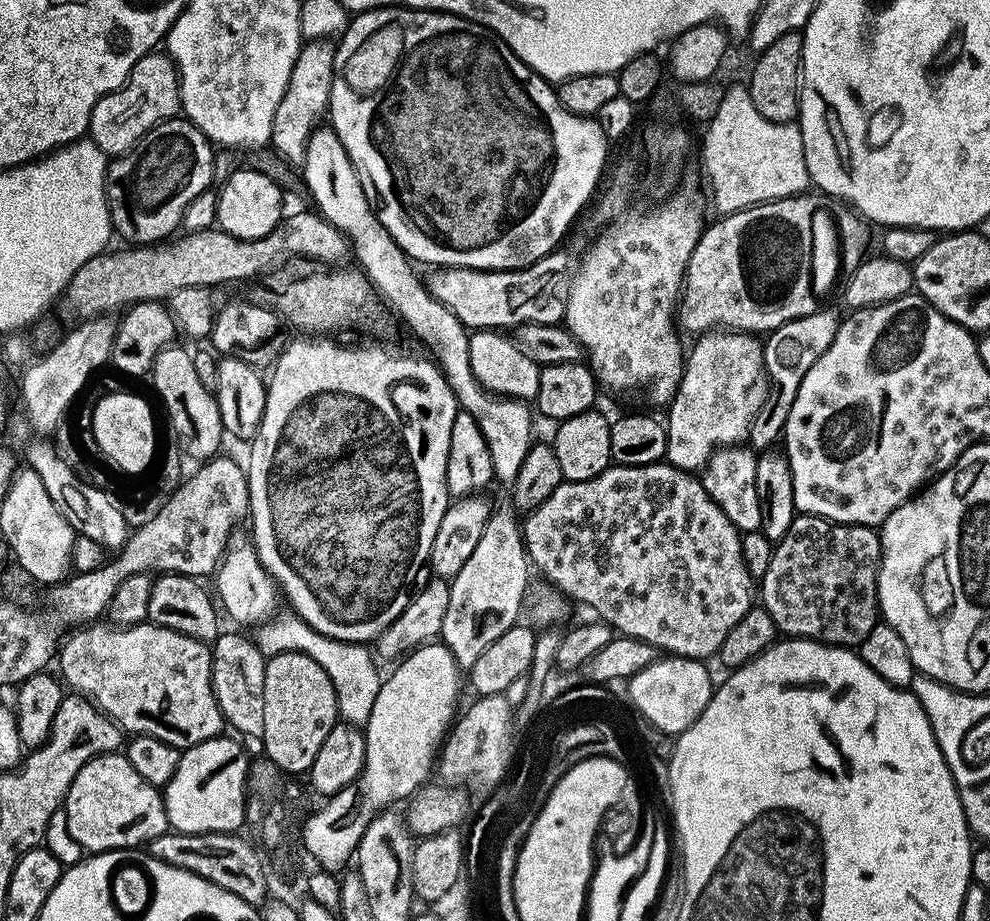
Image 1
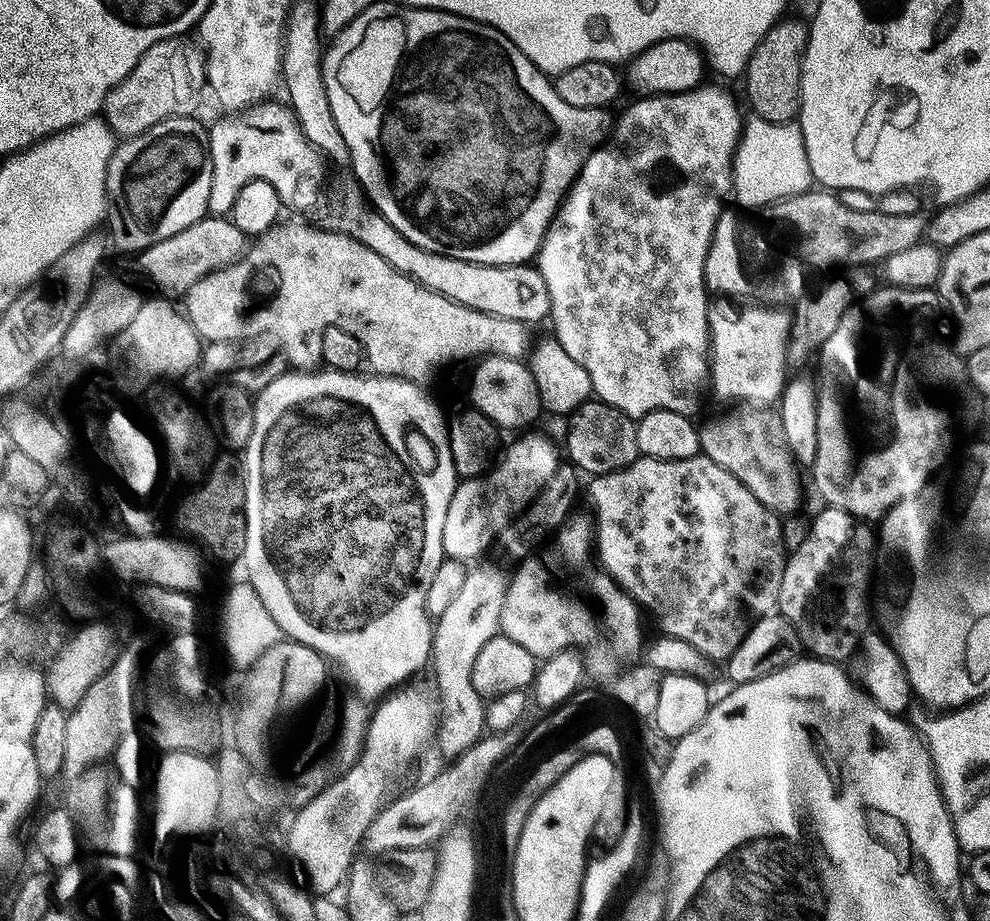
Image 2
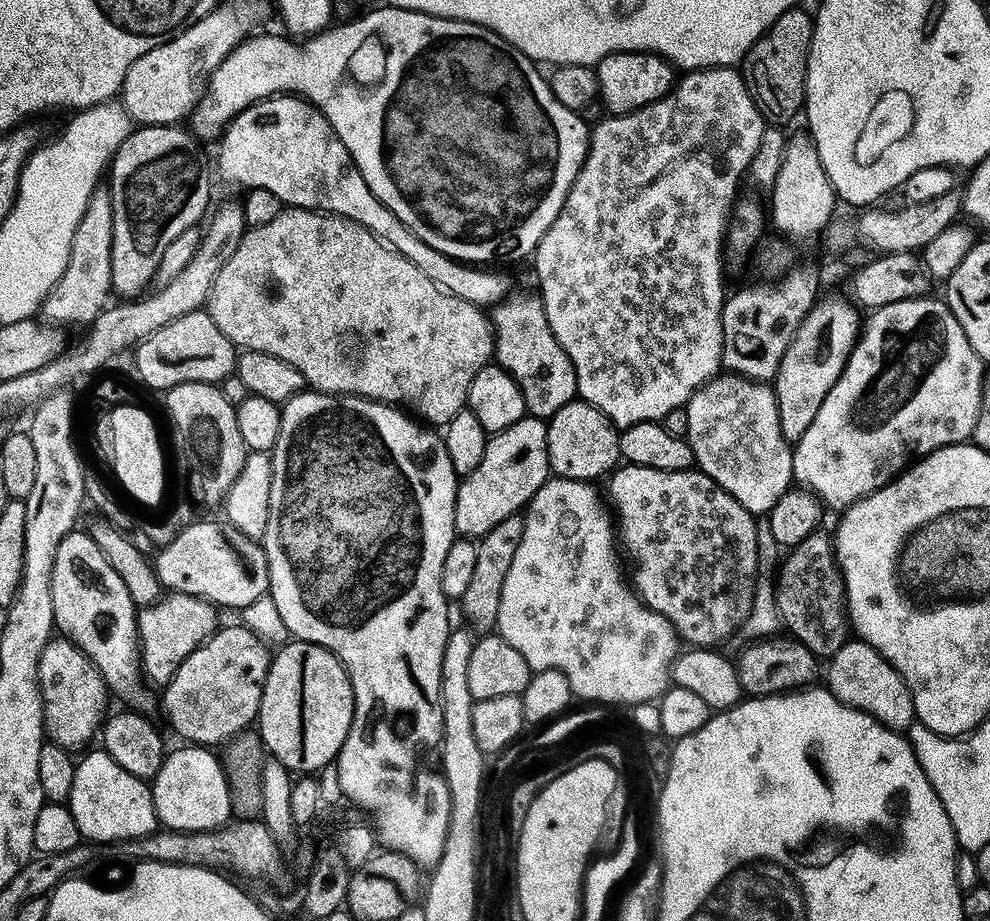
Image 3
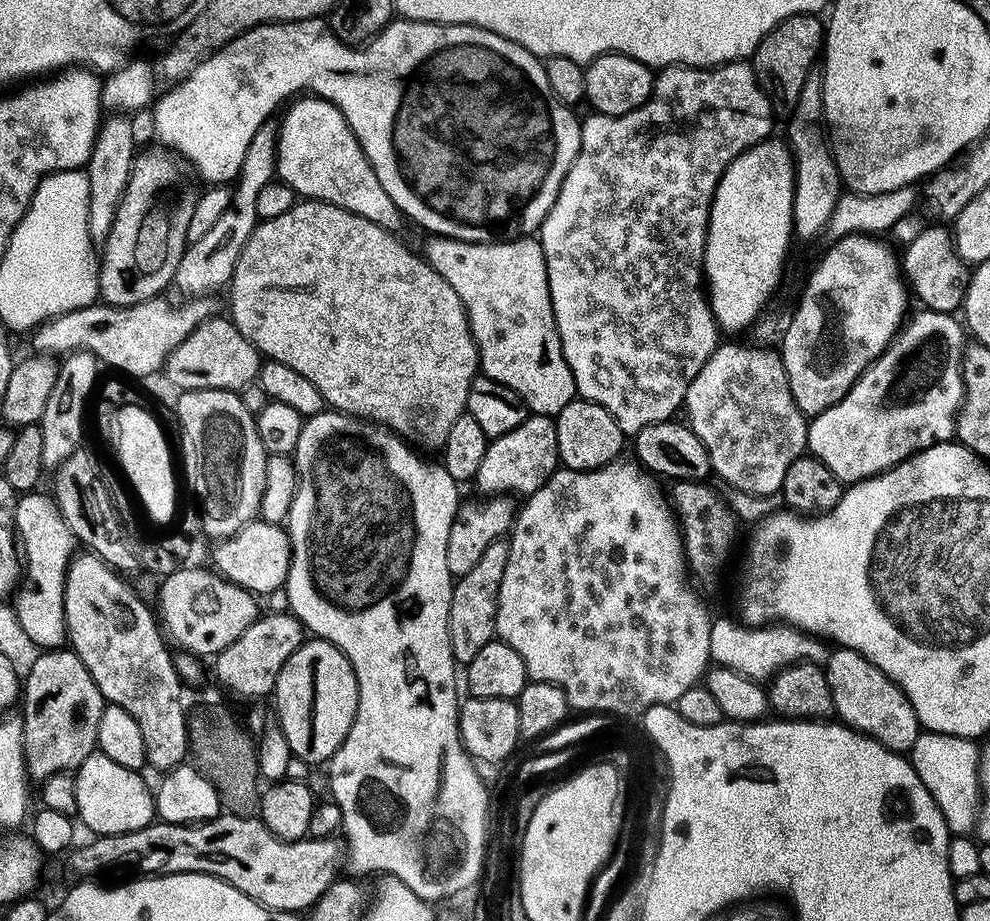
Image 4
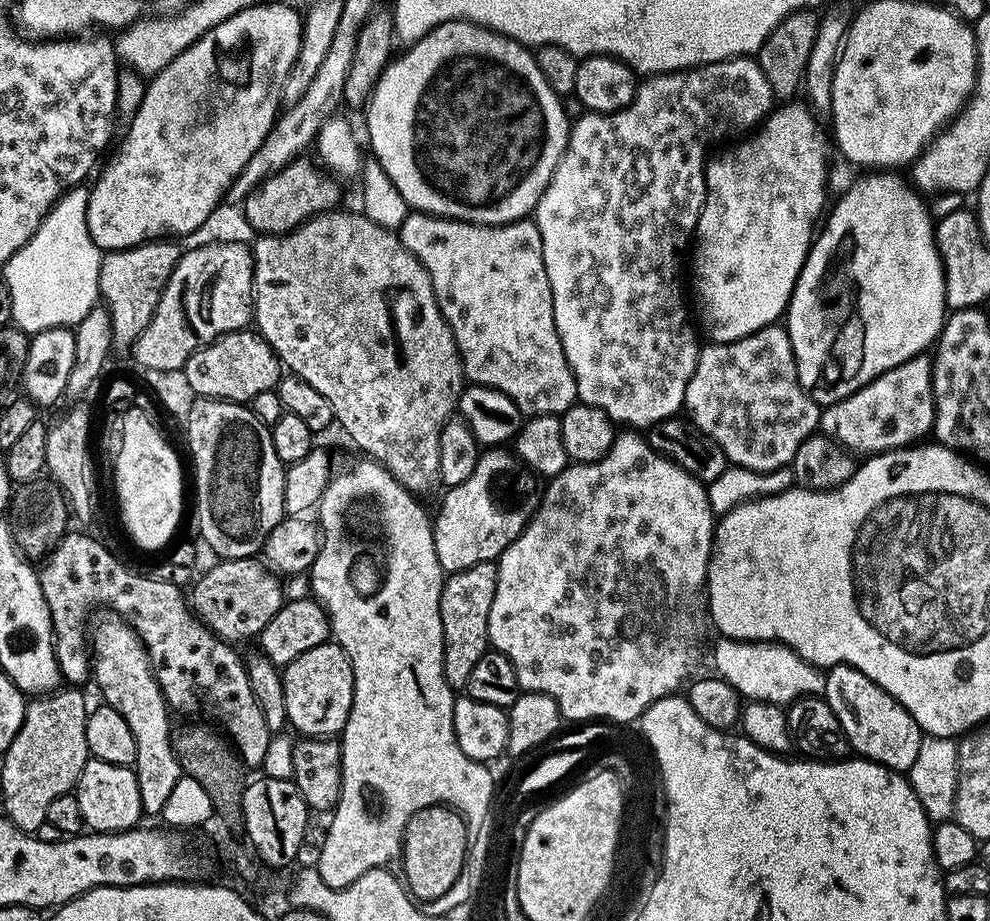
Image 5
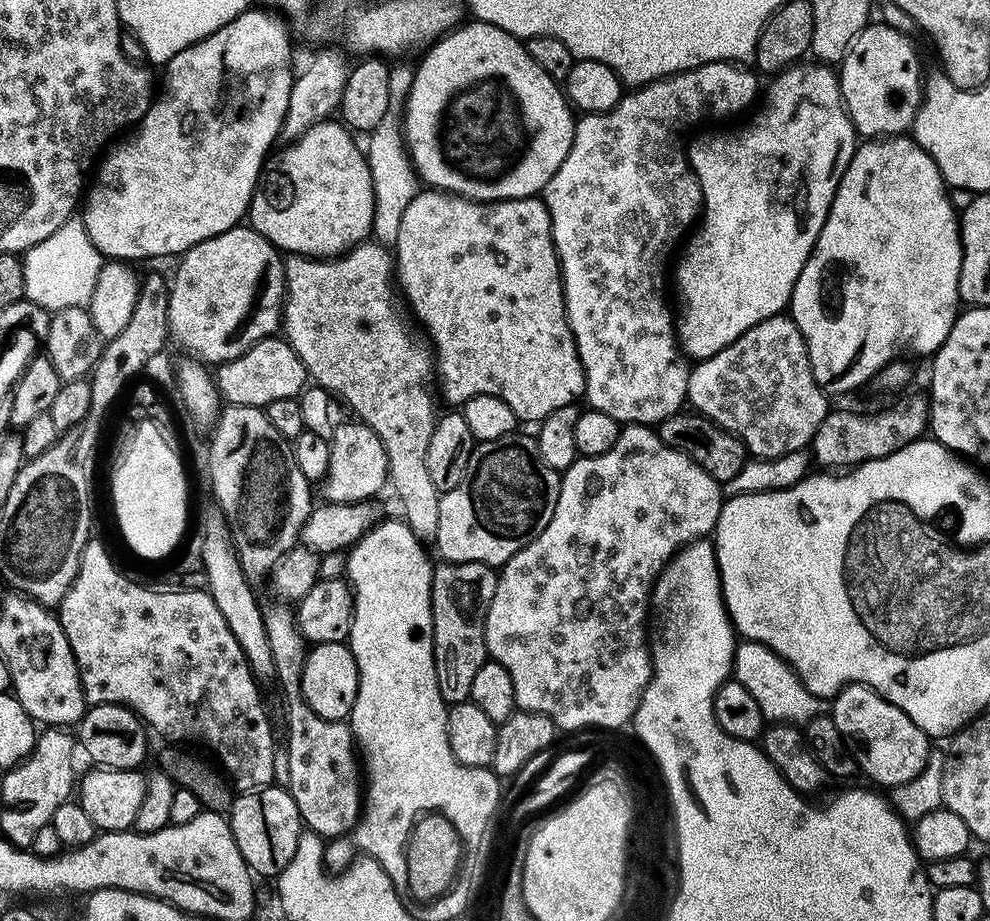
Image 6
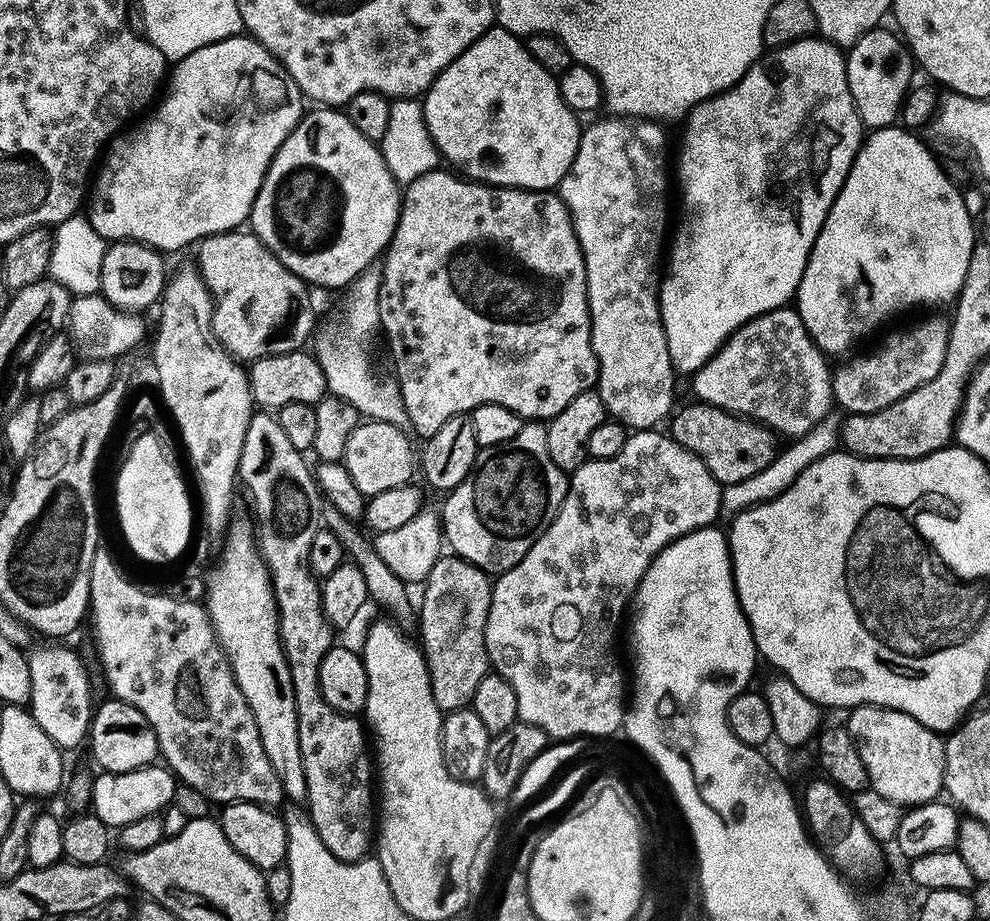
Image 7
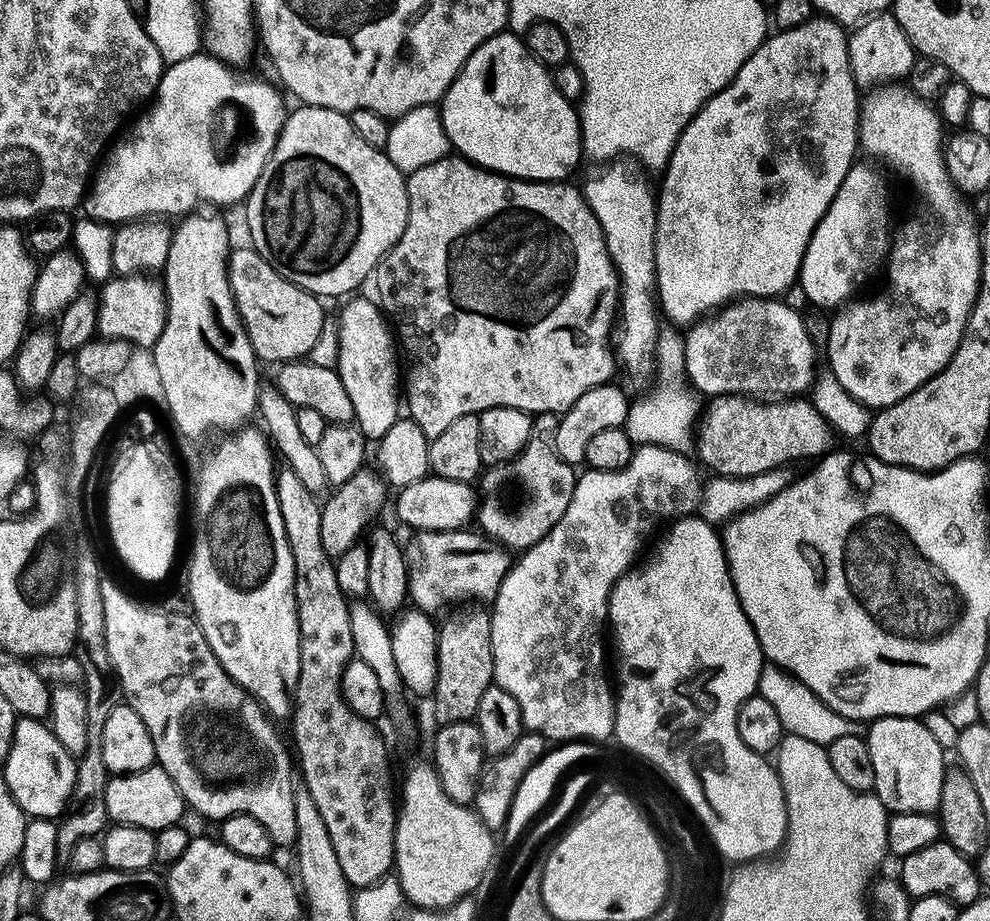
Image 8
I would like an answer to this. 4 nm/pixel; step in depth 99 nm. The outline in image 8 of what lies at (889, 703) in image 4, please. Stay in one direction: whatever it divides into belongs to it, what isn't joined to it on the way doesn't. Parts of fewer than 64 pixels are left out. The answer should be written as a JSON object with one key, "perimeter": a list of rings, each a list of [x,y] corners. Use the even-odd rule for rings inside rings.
{"perimeter":[[[882,716],[867,725],[866,739],[870,750],[870,762],[874,762],[874,794],[884,803],[889,813],[935,813],[942,798],[942,782],[946,771],[946,751],[924,725],[923,719],[910,716]]]}

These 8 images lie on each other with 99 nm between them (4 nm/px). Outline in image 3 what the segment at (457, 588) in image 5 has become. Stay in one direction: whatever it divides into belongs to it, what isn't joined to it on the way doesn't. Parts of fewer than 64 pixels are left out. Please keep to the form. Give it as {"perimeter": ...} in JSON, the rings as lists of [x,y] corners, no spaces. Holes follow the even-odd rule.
{"perimeter":[[[517,514],[498,522],[486,535],[479,537],[474,558],[474,574],[470,574],[470,582],[466,582],[466,594],[458,601],[464,607],[464,616],[477,633],[488,634],[495,629],[498,618],[498,602],[502,598],[502,586],[506,582],[506,574],[510,571],[510,562],[514,562],[514,554],[522,542],[524,516]]]}

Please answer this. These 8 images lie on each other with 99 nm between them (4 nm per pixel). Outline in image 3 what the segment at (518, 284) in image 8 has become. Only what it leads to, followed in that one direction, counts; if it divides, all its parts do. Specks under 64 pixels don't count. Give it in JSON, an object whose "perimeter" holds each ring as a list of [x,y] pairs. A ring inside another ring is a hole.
{"perimeter":[[[509,295],[491,309],[490,323],[494,329],[495,363],[516,379],[531,415],[547,418],[577,399],[572,363],[562,358],[560,343],[552,337],[539,295]]]}

